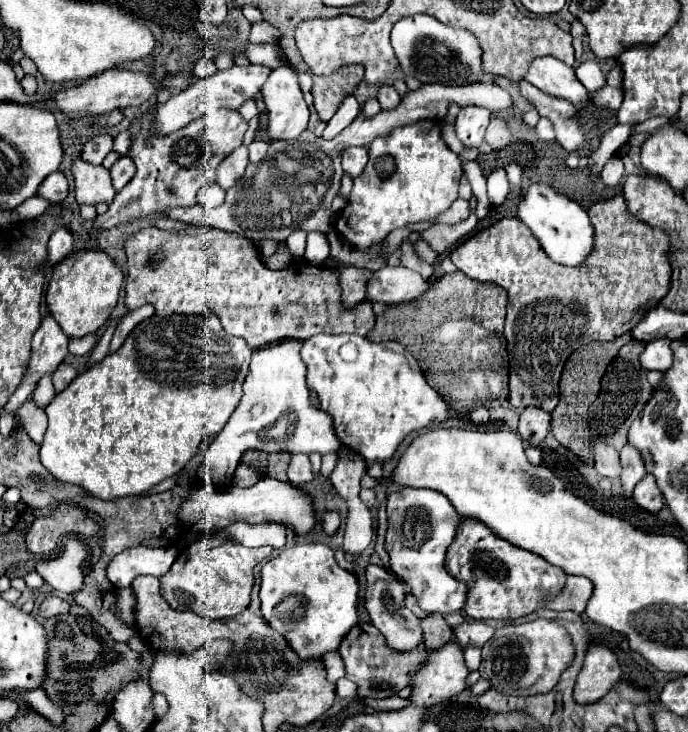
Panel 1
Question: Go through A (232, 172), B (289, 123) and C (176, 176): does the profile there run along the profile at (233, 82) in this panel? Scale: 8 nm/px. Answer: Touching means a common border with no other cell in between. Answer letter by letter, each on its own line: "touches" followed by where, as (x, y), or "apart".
A: apart
B: touches (264, 81)
C: touches (169, 134)

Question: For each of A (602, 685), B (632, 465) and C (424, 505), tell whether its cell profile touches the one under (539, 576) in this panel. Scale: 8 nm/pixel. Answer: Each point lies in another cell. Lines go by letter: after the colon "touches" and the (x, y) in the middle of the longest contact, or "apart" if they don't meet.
A: apart
B: apart
C: touches (450, 573)

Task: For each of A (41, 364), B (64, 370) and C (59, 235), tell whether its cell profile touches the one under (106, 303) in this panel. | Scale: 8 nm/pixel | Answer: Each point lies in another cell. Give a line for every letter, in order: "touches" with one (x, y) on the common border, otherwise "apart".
A: touches (58, 324)
B: apart
C: touches (59, 261)

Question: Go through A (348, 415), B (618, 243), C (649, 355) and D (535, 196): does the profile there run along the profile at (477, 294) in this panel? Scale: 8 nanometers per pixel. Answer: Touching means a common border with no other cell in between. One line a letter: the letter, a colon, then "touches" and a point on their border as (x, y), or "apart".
A: touches (424, 373)
B: touches (507, 360)
C: apart
D: apart

